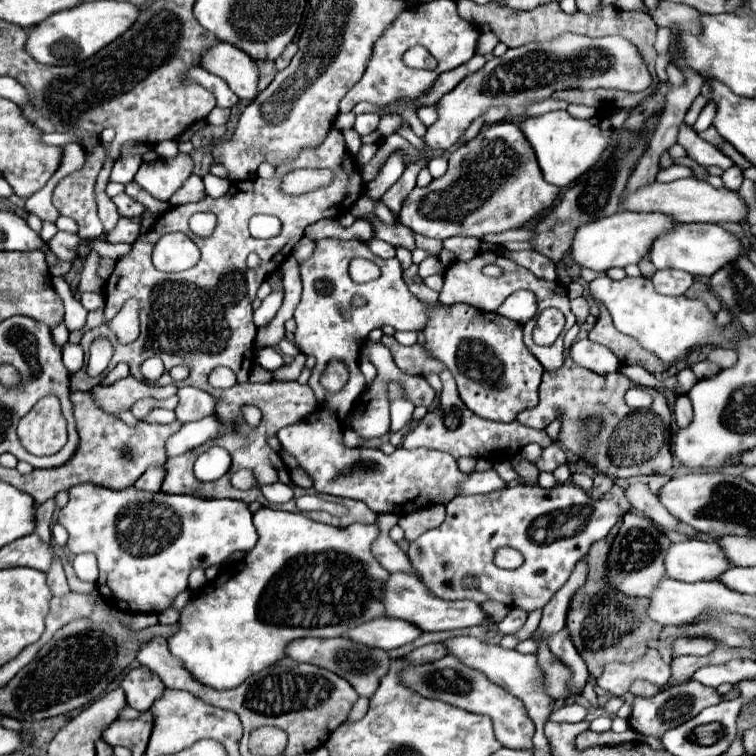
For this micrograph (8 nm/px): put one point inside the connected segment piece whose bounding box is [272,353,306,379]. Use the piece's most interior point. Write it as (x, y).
(291, 371)

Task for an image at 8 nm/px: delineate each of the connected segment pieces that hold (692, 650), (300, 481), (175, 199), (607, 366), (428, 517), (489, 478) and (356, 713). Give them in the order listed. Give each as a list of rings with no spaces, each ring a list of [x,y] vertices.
[[[686,637],[686,639],[676,639],[670,645],[670,649],[672,657],[678,657],[678,655],[708,655],[716,647],[712,645],[712,641],[704,641],[700,637]]]
[[[296,467],[296,469],[290,471],[290,479],[292,479],[294,485],[298,485],[298,487],[302,487],[302,489],[310,489],[310,487],[312,487],[312,479],[310,479],[308,473],[306,473],[304,469],[300,469],[300,467]]]
[[[192,175],[172,197],[170,197],[170,205],[180,205],[180,203],[190,203],[190,201],[198,201],[206,197],[206,191],[204,191],[204,183],[202,183],[202,177],[198,175]]]
[[[578,339],[572,345],[570,355],[578,365],[582,365],[586,369],[594,369],[600,375],[614,373],[620,367],[620,361],[610,353],[608,347],[596,345],[596,343],[588,341],[588,339]]]
[[[430,505],[426,509],[420,509],[416,513],[408,513],[406,517],[400,517],[398,525],[402,527],[406,539],[414,541],[428,529],[436,528],[443,523],[445,515],[445,505]]]
[[[490,467],[486,471],[472,471],[466,477],[466,481],[460,485],[456,495],[478,495],[478,493],[488,493],[502,487],[506,487],[506,483],[500,479],[494,467]]]
[[[360,698],[352,708],[352,711],[350,711],[347,722],[353,723],[355,721],[358,721],[364,717],[368,710],[369,705],[369,699],[367,698]]]

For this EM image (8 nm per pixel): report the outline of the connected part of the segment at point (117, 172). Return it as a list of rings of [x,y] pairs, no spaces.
[[[126,155],[126,157],[116,159],[114,167],[112,167],[110,181],[118,181],[118,183],[132,181],[134,175],[136,175],[136,169],[140,167],[140,163],[142,163],[142,155]]]

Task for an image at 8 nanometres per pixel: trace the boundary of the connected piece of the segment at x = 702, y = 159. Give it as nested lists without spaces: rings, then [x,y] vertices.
[[[682,125],[680,133],[678,133],[678,143],[686,149],[688,157],[694,159],[698,165],[704,165],[704,167],[710,167],[710,165],[716,165],[720,169],[728,169],[732,167],[734,163],[722,155],[714,145],[706,143],[704,139],[700,139],[692,127],[688,125]]]

